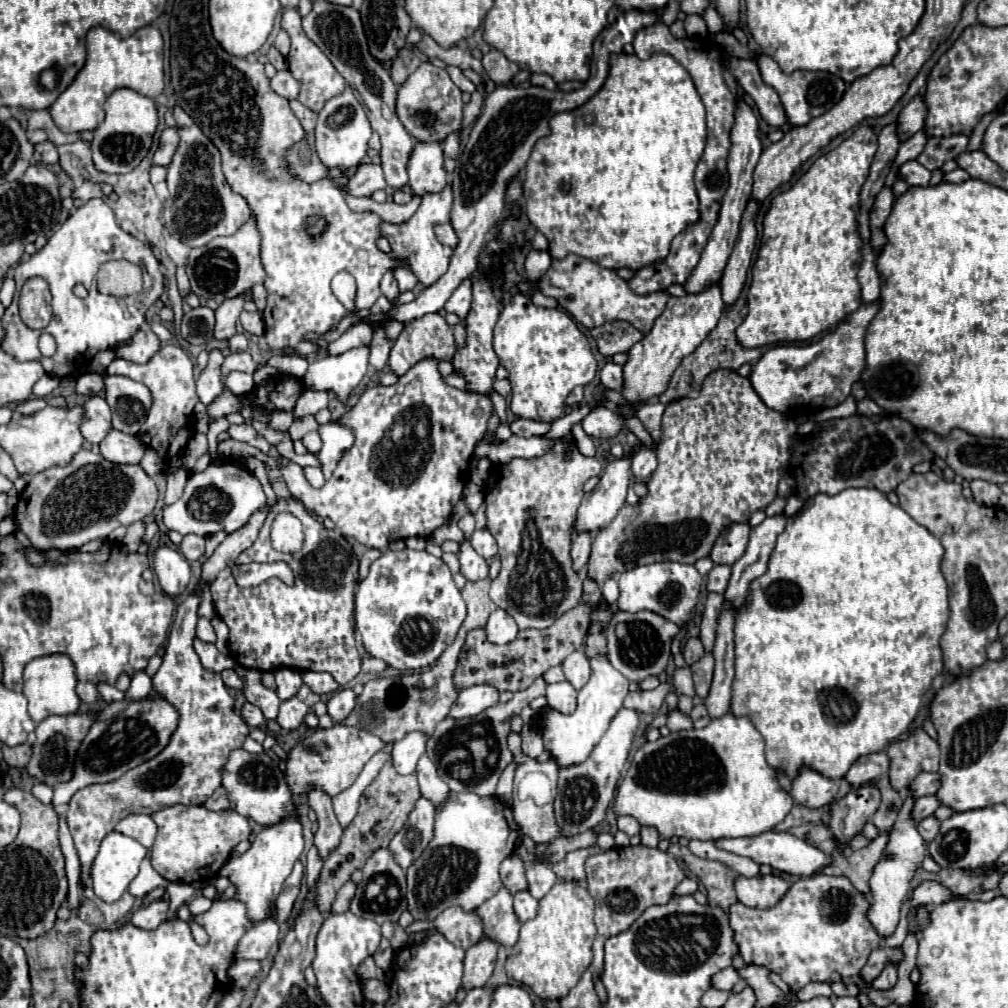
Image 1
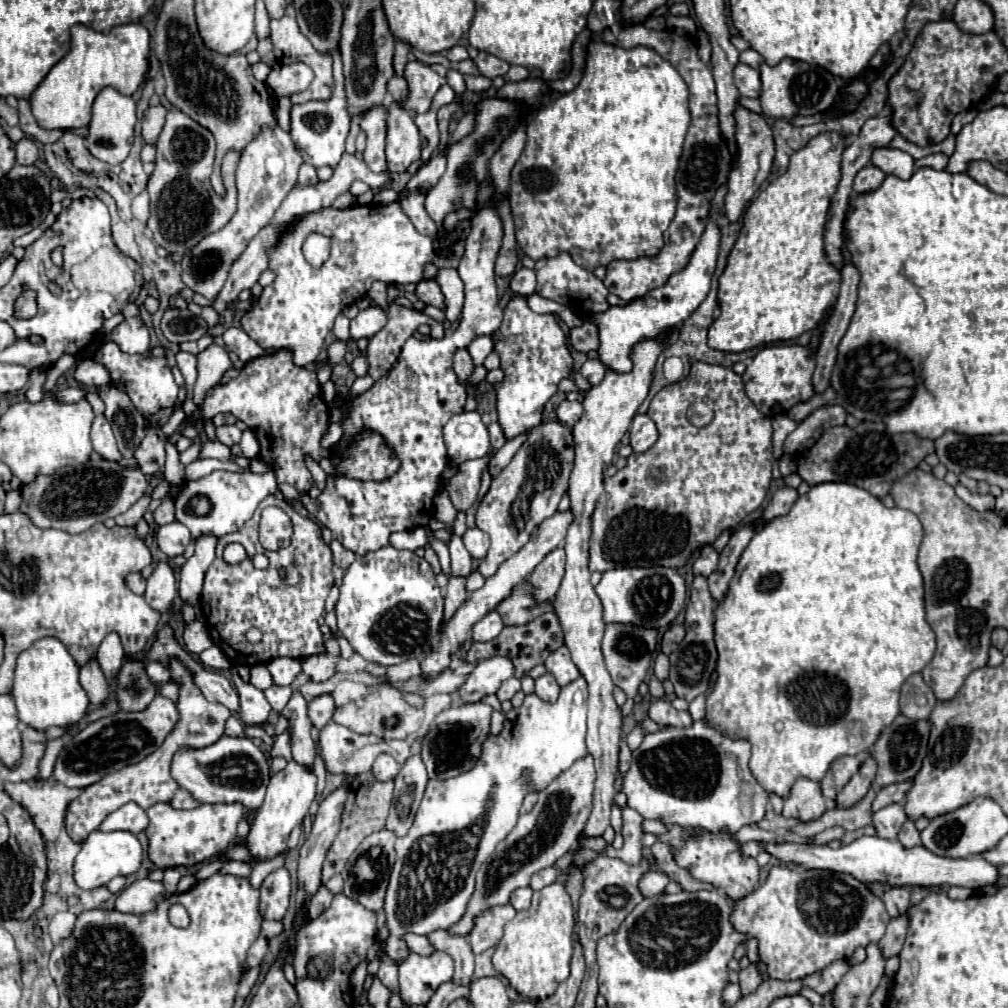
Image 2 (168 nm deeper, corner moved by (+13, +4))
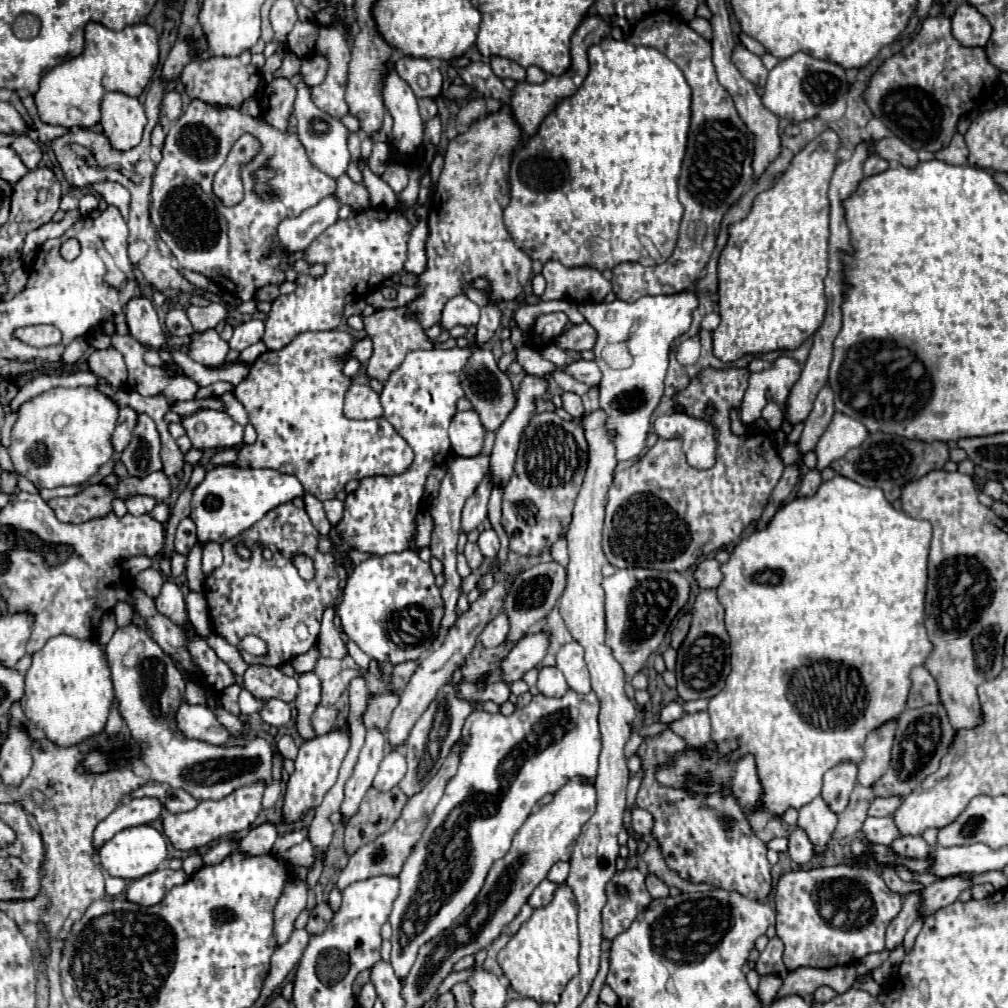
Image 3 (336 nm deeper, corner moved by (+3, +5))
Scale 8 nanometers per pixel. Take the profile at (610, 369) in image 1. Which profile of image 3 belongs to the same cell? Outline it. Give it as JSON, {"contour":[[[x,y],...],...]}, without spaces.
{"contour":[[[576,360],[566,368],[566,372],[576,378],[578,382],[584,382],[588,386],[598,386],[602,380],[602,372],[596,362],[586,362],[586,360]]]}

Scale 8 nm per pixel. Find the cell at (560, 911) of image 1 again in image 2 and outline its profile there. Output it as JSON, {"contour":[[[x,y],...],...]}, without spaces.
{"contour":[[[552,883],[534,893],[532,905],[528,911],[518,911],[518,915],[510,923],[506,923],[504,937],[496,945],[496,951],[492,955],[492,965],[496,973],[508,979],[508,983],[518,991],[520,997],[530,999],[530,1001],[546,999],[556,991],[556,987],[562,981],[568,979],[570,957],[572,957],[572,931],[574,931],[574,907],[572,907],[570,895],[560,883]]]}

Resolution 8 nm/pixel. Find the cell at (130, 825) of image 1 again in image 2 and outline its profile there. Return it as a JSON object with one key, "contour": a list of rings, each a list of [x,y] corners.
{"contour":[[[126,803],[102,821],[100,831],[130,831],[130,833],[138,835],[146,827],[148,827],[146,811],[142,807],[138,807],[138,803]]]}

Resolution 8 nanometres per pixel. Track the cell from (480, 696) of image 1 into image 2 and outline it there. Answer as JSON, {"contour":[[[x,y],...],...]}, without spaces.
{"contour":[[[490,657],[476,665],[476,669],[470,673],[468,681],[458,689],[460,703],[476,703],[484,695],[496,693],[498,687],[514,677],[514,663],[510,663],[510,657]]]}

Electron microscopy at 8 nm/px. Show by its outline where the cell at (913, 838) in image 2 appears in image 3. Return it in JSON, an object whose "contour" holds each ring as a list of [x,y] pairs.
{"contour":[[[900,836],[890,844],[892,850],[900,850],[900,854],[908,854],[910,858],[926,858],[930,846],[922,836]]]}

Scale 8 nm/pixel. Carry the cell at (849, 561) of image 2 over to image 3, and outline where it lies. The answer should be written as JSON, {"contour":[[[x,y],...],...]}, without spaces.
{"contour":[[[834,476],[824,482],[812,498],[794,498],[784,504],[766,526],[766,530],[752,532],[746,536],[730,554],[730,560],[722,564],[724,580],[716,588],[718,600],[726,610],[726,630],[730,634],[732,650],[732,672],[726,678],[726,686],[710,700],[708,714],[712,720],[712,740],[720,746],[720,752],[736,758],[744,754],[756,756],[758,776],[764,786],[764,810],[770,810],[776,816],[782,816],[788,808],[800,808],[812,802],[822,792],[822,776],[832,766],[850,760],[860,762],[864,758],[864,740],[866,736],[884,726],[890,720],[896,720],[906,708],[910,692],[910,670],[922,666],[932,652],[932,642],[924,630],[924,596],[926,596],[926,562],[932,540],[932,526],[926,520],[906,516],[892,508],[884,498],[880,488],[866,488],[858,482],[852,482],[844,476]]]}

